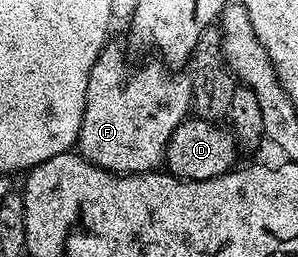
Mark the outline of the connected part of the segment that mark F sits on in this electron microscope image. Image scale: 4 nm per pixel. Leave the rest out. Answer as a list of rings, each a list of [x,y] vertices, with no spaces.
[[[106,44],[92,63],[76,149],[93,165],[115,175],[153,173],[165,162],[170,136],[191,112],[191,82],[170,81],[171,70],[158,59],[129,73],[125,51],[114,44]]]

